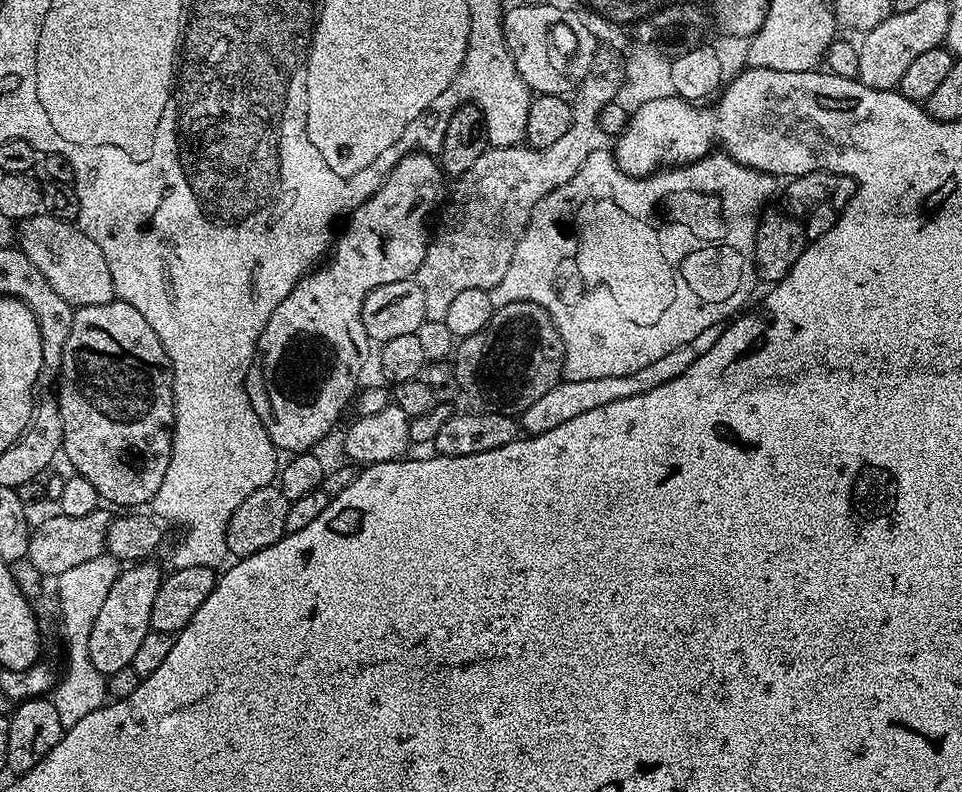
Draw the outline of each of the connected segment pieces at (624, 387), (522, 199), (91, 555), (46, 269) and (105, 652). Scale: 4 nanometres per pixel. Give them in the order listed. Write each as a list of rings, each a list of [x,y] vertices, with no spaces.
[[[715,324],[698,338],[694,338],[688,344],[678,346],[678,350],[670,350],[670,354],[658,358],[658,362],[650,362],[650,366],[642,366],[642,370],[634,370],[634,374],[626,374],[618,378],[590,378],[589,380],[561,379],[543,398],[538,398],[534,406],[530,406],[525,412],[519,413],[518,423],[529,436],[546,434],[546,430],[554,430],[554,426],[562,426],[562,422],[570,422],[570,418],[578,418],[578,414],[586,414],[588,410],[598,410],[598,406],[610,406],[612,402],[618,402],[624,398],[634,398],[640,394],[646,394],[648,390],[654,390],[656,386],[662,386],[664,382],[670,382],[672,378],[678,378],[680,374],[686,374],[714,342],[718,342],[722,328]]]
[[[593,71],[591,76],[587,76],[580,83],[571,97],[572,121],[570,130],[558,138],[558,142],[553,142],[551,146],[545,148],[530,148],[527,146],[517,146],[514,148],[489,147],[487,152],[482,154],[451,185],[450,195],[439,213],[440,225],[435,225],[428,241],[426,258],[422,258],[422,266],[418,266],[415,274],[416,285],[422,290],[422,295],[426,297],[426,314],[425,320],[443,320],[446,318],[446,310],[452,305],[453,299],[457,294],[462,294],[462,290],[487,290],[498,286],[502,282],[503,276],[506,275],[506,269],[510,266],[510,258],[514,258],[514,250],[518,250],[518,242],[522,234],[528,228],[528,223],[532,221],[534,210],[546,194],[558,190],[558,186],[566,186],[578,170],[582,170],[582,162],[590,158],[592,152],[599,152],[609,143],[610,137],[602,134],[602,126],[598,126],[598,114],[602,106],[615,100],[622,76],[619,71],[600,72]]]
[[[101,506],[95,508],[90,514],[82,514],[82,518],[70,518],[69,516],[58,516],[51,518],[41,525],[31,529],[32,537],[28,543],[27,558],[34,564],[35,569],[39,570],[44,578],[58,578],[66,574],[66,570],[74,570],[74,566],[82,566],[82,562],[94,562],[94,558],[105,555],[106,534],[112,524],[113,513],[108,513],[107,507]]]
[[[41,214],[19,221],[20,241],[18,247],[38,271],[42,278],[54,286],[66,302],[76,308],[102,306],[116,299],[114,278],[110,278],[110,266],[106,266],[106,254],[75,223],[59,220],[56,216]]]
[[[136,562],[125,567],[114,586],[110,586],[110,594],[106,594],[106,602],[102,602],[102,610],[98,610],[90,630],[90,662],[106,678],[131,665],[138,645],[151,629],[150,614],[161,579],[162,572],[152,562]]]

